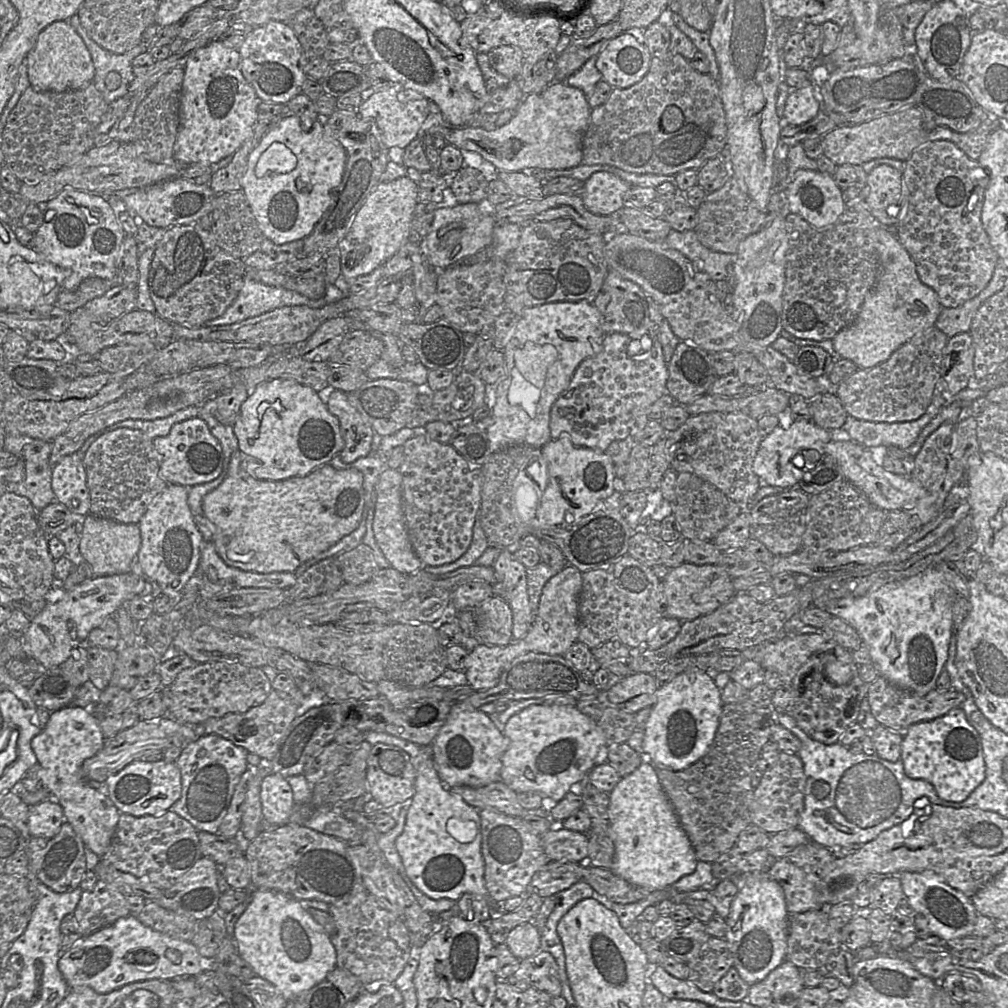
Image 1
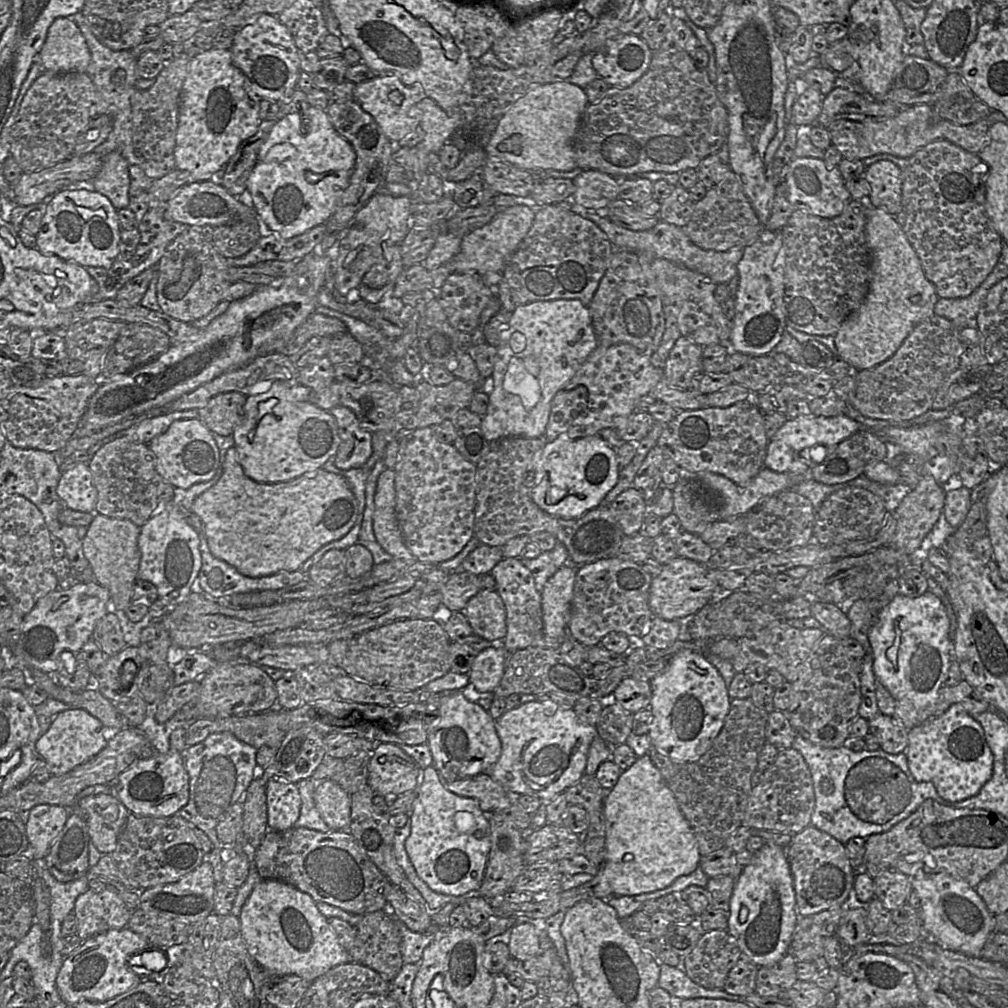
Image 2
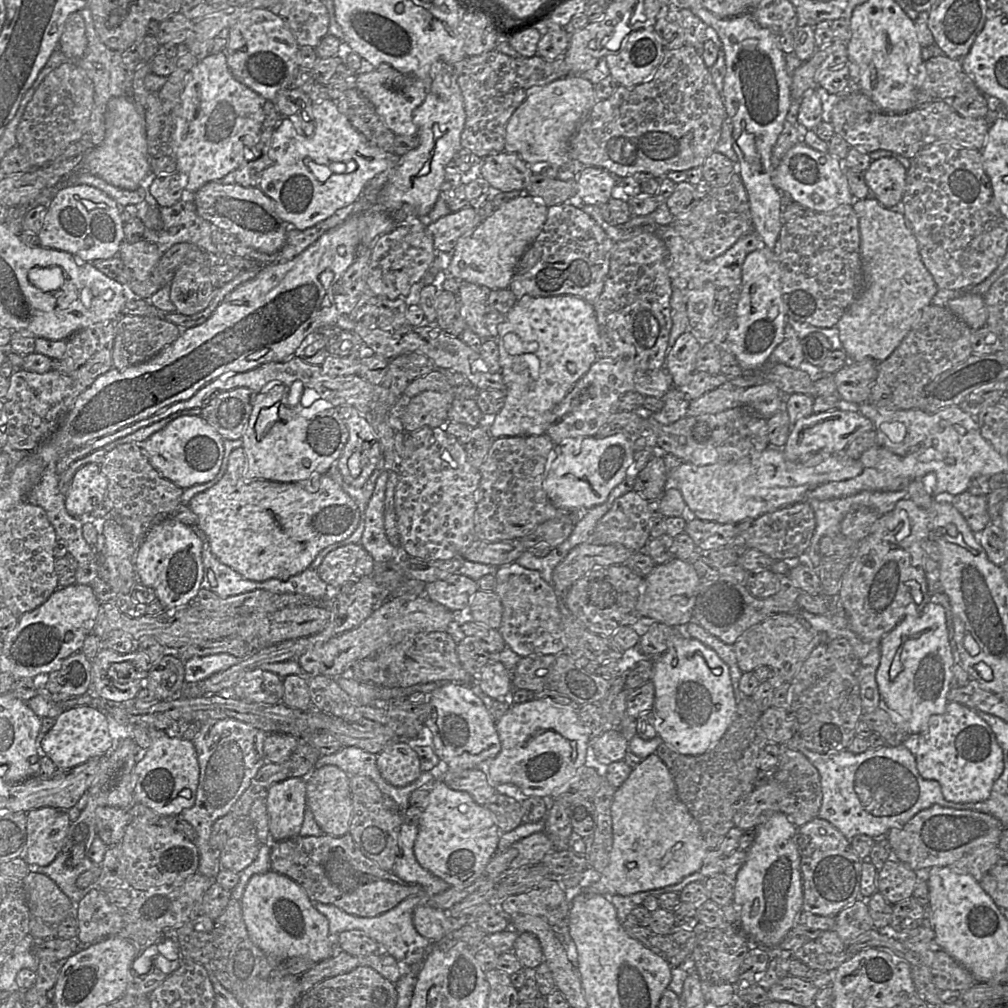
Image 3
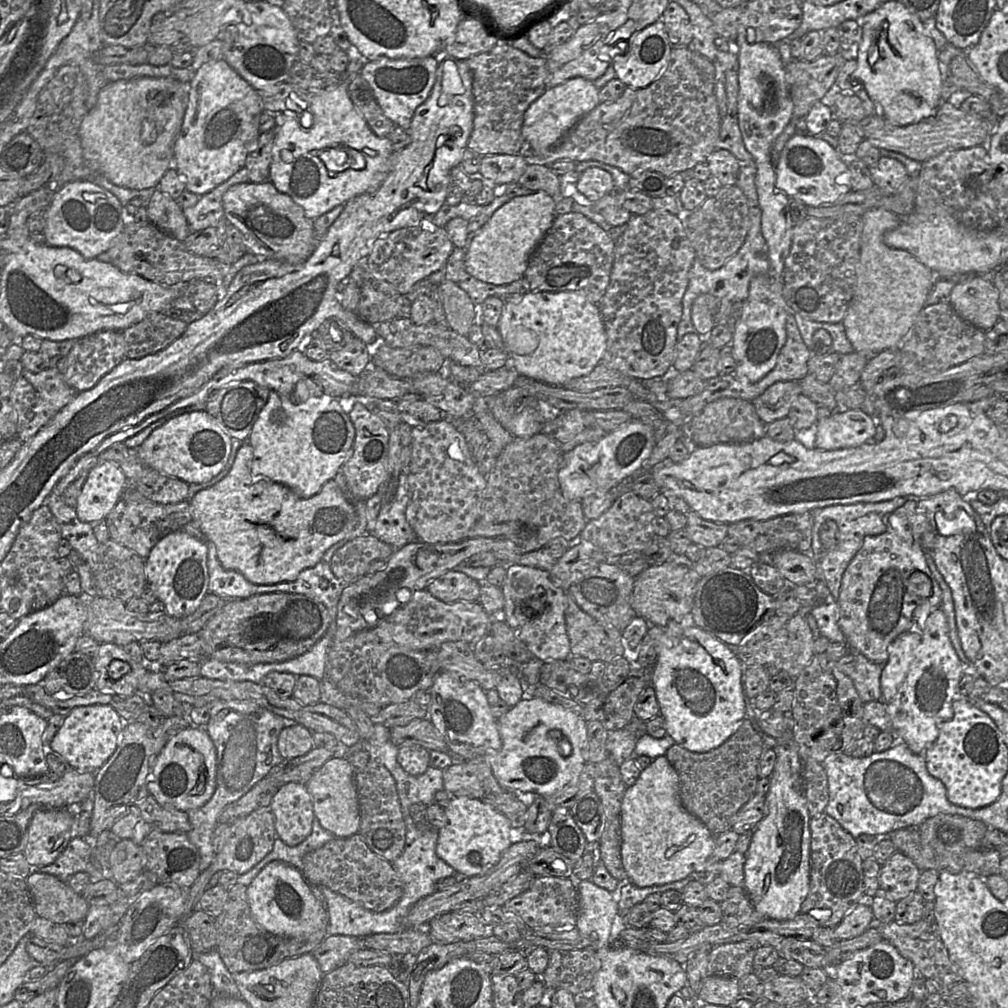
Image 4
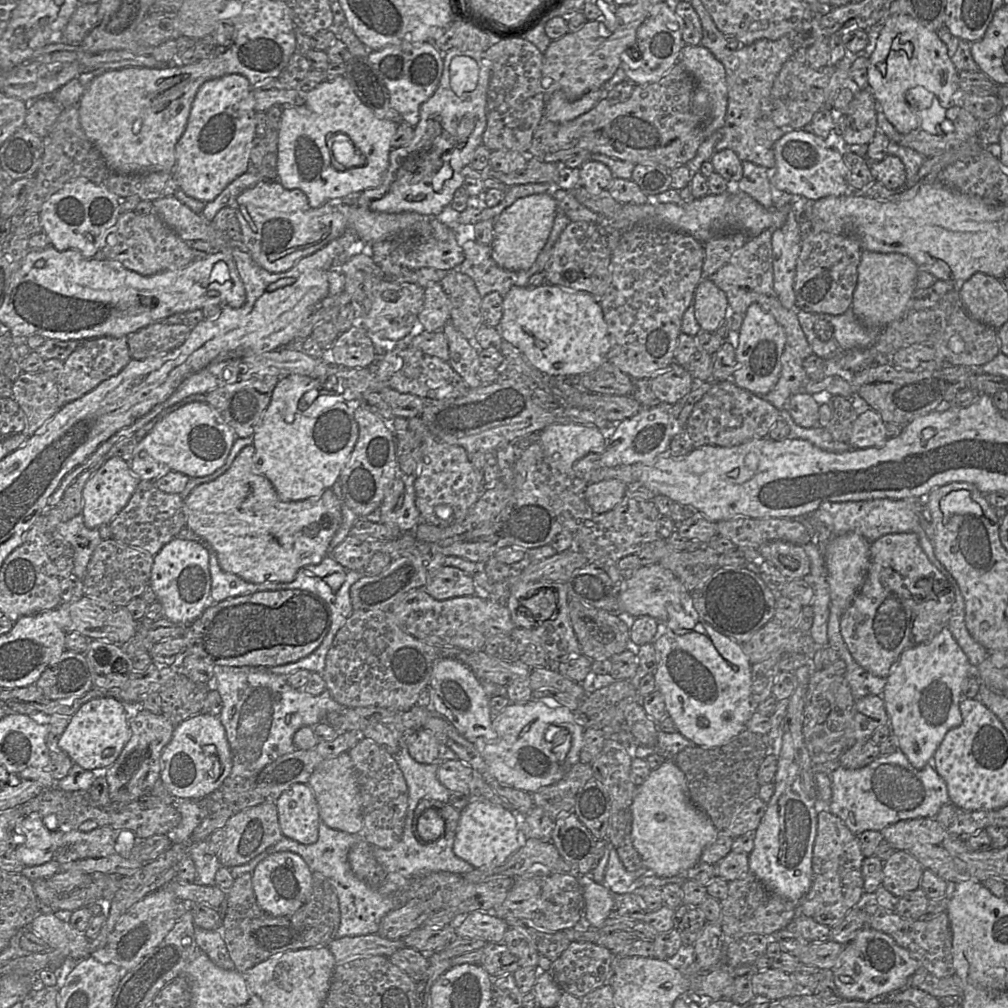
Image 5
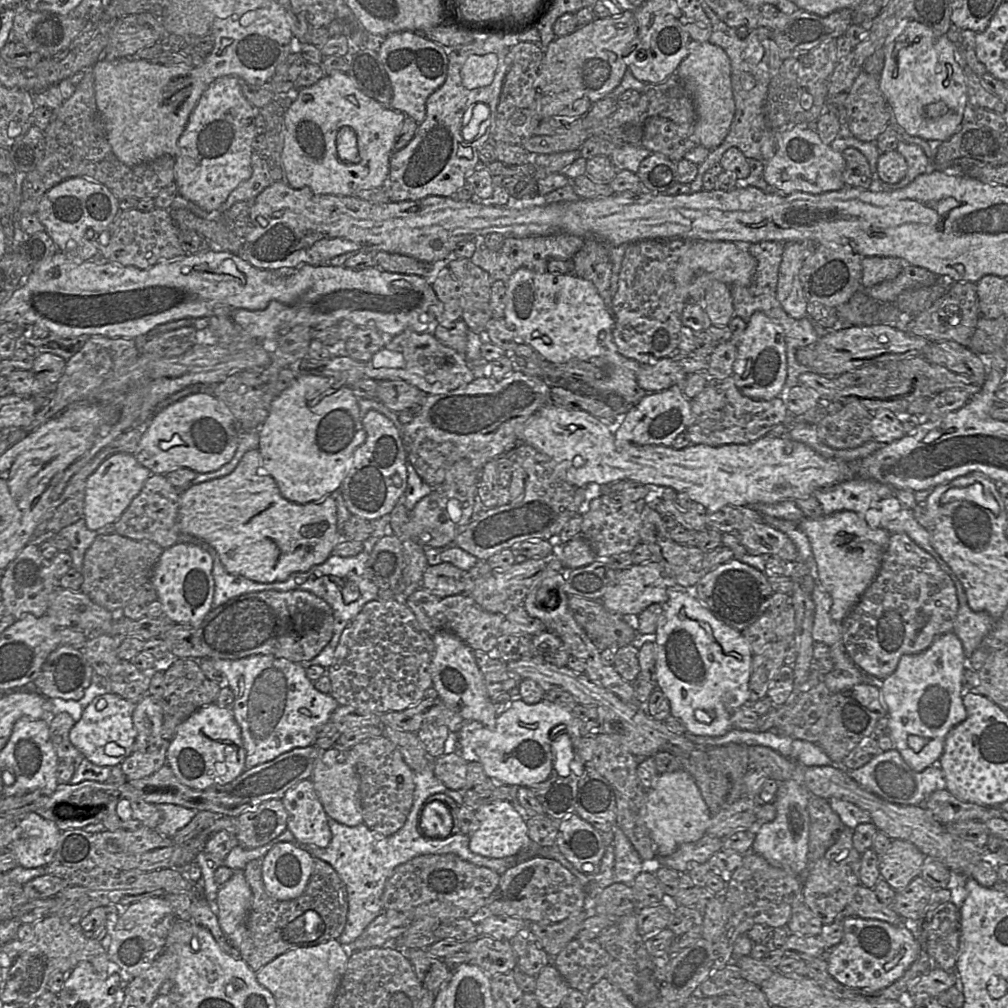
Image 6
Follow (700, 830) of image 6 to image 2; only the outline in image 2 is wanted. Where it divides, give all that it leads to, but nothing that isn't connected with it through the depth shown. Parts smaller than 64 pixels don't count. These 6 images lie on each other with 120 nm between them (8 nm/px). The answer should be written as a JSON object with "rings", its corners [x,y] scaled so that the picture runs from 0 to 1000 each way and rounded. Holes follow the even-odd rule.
{"rings":[[[644,748],[633,751],[603,785],[598,806],[601,849],[587,873],[536,895],[504,897],[499,890],[483,892],[490,908],[500,911],[543,912],[585,891],[608,891],[650,885],[694,859],[695,848],[688,822]]]}

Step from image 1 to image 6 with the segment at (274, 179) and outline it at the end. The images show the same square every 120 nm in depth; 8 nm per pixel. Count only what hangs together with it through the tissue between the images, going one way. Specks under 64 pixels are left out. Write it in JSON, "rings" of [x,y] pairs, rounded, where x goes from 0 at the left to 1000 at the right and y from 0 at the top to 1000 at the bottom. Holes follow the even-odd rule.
{"rings":[[[341,71],[322,74],[314,82],[295,91],[295,97],[282,112],[282,138],[279,153],[283,170],[283,181],[292,188],[308,187],[318,193],[353,194],[357,188],[379,185],[386,175],[387,157],[391,151],[391,139],[404,116],[397,110],[382,107],[373,99],[357,90],[349,78]],[[339,126],[348,127],[354,135],[356,160],[340,161],[333,148],[333,136]]]}

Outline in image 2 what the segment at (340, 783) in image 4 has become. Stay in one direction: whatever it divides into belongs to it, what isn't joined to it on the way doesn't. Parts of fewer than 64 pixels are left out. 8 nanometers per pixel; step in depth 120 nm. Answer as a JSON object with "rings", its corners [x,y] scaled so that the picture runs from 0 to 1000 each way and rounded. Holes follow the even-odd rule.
{"rings":[[[329,773],[313,780],[311,792],[313,802],[329,824],[346,824],[348,789]]]}

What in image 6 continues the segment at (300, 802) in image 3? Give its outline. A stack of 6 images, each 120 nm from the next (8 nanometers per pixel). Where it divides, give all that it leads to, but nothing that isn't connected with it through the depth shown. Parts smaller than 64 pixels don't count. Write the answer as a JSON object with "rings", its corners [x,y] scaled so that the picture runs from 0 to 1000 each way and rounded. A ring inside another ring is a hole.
{"rings":[[[308,773],[285,784],[279,793],[285,806],[285,823],[295,835],[322,841],[329,832],[325,810]]]}

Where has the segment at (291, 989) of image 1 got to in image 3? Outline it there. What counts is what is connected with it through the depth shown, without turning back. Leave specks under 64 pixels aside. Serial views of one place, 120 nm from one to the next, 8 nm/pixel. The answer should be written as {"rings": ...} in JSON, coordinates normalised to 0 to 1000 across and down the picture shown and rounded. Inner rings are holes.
{"rings":[[[266,863],[263,866],[251,868],[242,883],[238,896],[240,901],[241,913],[243,915],[243,918],[249,933],[258,941],[260,941],[263,945],[267,946],[268,948],[271,948],[277,951],[285,951],[290,949],[303,949],[313,956],[319,952],[327,950],[334,942],[334,935],[331,932],[331,930],[329,930],[326,924],[325,912],[320,907],[318,907],[312,899],[312,896],[314,896],[314,895],[310,895],[306,890],[306,888],[304,887],[304,885],[301,883],[301,881],[297,877],[295,877],[292,873],[290,873],[289,871],[283,868],[277,867],[270,863]]]}

